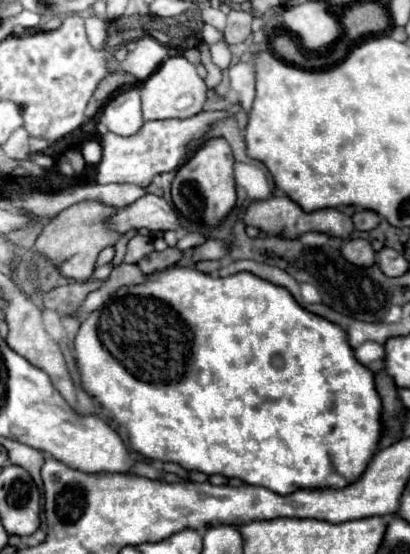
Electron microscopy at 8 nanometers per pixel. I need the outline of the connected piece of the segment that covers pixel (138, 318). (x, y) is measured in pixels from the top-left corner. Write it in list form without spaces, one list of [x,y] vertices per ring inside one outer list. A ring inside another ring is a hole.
[[[171,266],[149,276],[145,284],[121,288],[103,308],[91,312],[75,338],[77,368],[81,374],[83,388],[105,408],[111,410],[119,424],[127,426],[131,448],[145,458],[161,462],[177,462],[185,470],[199,470],[205,474],[221,474],[225,478],[239,478],[253,486],[269,488],[281,496],[293,494],[297,488],[303,490],[341,490],[357,482],[365,468],[371,464],[379,450],[381,440],[381,398],[375,390],[375,374],[357,362],[353,348],[349,346],[347,334],[341,326],[305,312],[285,288],[269,284],[251,272],[237,272],[227,278],[213,278],[191,266]]]

